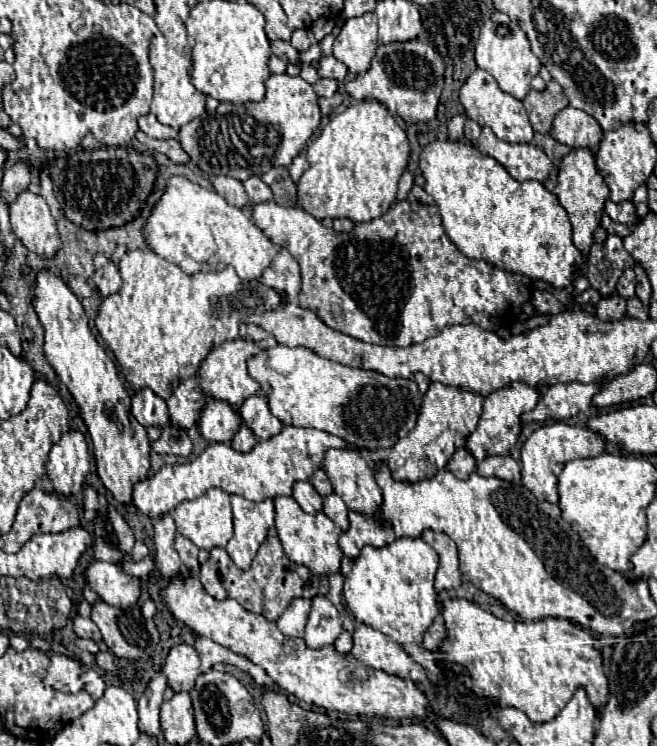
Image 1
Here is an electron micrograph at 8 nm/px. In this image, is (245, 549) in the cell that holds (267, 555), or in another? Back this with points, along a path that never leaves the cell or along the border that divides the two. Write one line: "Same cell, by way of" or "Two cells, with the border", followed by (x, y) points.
Two cells, with the border (225, 548), (238, 568), (248, 570), (262, 542), (271, 532)

